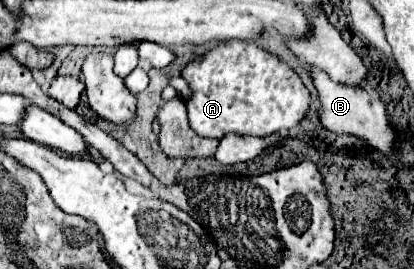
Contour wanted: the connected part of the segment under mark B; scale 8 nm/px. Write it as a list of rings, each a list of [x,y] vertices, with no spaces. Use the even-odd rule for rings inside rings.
[[[307,68],[307,70],[313,80],[313,86],[319,94],[319,120],[327,130],[337,132],[337,134],[357,136],[357,138],[365,140],[367,144],[373,144],[373,148],[377,148],[385,154],[393,150],[395,130],[387,122],[387,112],[385,112],[383,102],[379,98],[371,96],[371,92],[365,88],[365,82],[361,82],[357,86],[339,84],[339,82],[333,82],[329,78],[329,74],[325,74],[321,70],[315,70],[315,68]]]

